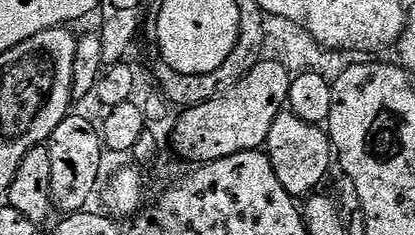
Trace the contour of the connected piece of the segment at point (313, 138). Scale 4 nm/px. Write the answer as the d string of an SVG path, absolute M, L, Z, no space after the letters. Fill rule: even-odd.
M288 109L272 123L264 151L280 185L295 199L313 194L334 163L333 145L329 132L319 125L306 123Z

